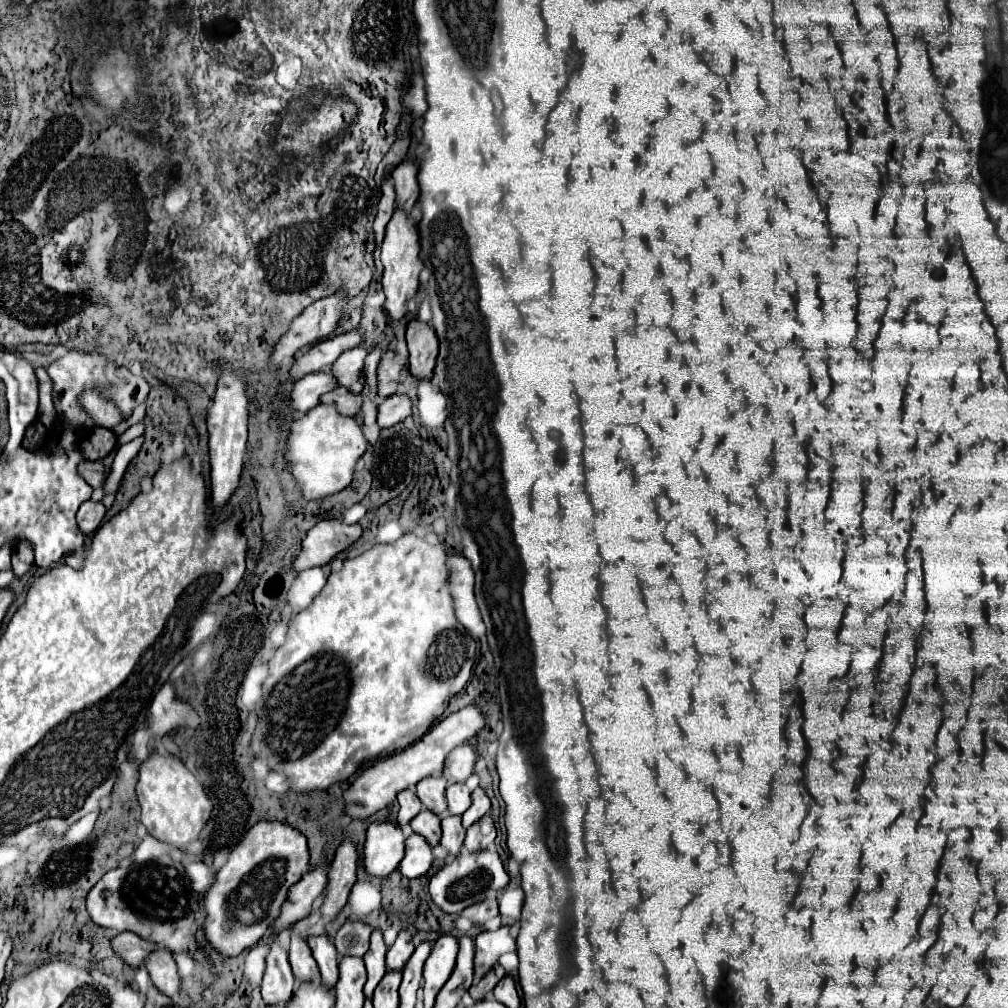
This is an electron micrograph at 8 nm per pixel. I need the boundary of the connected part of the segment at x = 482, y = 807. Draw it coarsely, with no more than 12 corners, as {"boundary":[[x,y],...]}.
{"boundary":[[478,787],[472,791],[472,805],[462,815],[468,829],[490,811],[490,799]]}

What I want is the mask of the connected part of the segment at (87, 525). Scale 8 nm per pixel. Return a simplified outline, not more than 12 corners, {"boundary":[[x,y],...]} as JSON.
{"boundary":[[100,501],[82,503],[76,515],[84,535],[102,523],[106,507]]}

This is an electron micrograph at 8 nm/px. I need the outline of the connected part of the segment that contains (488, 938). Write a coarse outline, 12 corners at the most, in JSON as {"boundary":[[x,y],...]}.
{"boundary":[[508,927],[474,939],[474,983],[516,943]]}

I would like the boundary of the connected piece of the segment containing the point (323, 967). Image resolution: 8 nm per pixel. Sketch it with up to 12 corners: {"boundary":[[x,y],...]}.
{"boundary":[[326,935],[308,937],[322,985],[338,981],[338,953]]}

